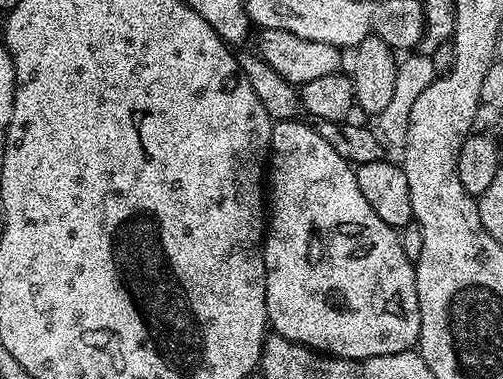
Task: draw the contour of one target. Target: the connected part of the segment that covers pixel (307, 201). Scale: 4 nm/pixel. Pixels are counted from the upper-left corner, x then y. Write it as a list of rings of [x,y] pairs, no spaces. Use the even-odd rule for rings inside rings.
[[[299,118],[282,119],[272,124],[272,149],[270,152],[270,214],[266,219],[266,238],[264,241],[264,264],[266,265],[266,313],[271,330],[290,341],[310,347],[335,359],[369,359],[390,353],[411,351],[420,341],[420,310],[418,309],[418,285],[416,284],[416,268],[413,260],[406,257],[406,249],[402,249],[400,231],[386,225],[374,209],[370,209],[370,201],[362,197],[362,189],[358,189],[358,177],[353,164],[347,163],[333,147],[322,137],[311,122],[300,123]]]

